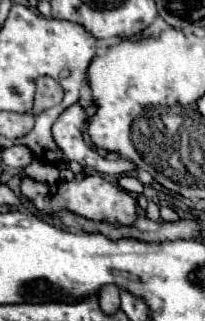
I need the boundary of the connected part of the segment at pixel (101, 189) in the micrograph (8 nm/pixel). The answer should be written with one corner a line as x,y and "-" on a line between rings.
95,174
79,178
79,186
77,182
59,182
49,186
49,184
35,182
31,178
23,178
21,190
23,190
23,196
29,198
37,210
41,210
41,214
49,214
49,216
65,208
79,216
85,216
91,220
109,220
113,224
131,224
137,218
135,198
129,196
129,192
121,190
117,184
109,184
103,176
95,176

